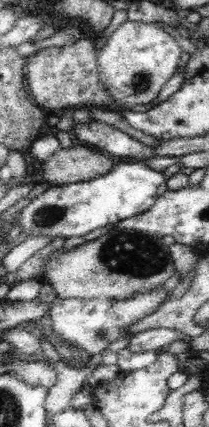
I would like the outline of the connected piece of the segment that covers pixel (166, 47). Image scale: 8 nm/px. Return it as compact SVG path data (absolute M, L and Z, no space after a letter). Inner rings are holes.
M128 20L99 50L97 56L99 79L118 107L127 109L132 105L148 105L159 96L162 86L178 70L182 52L178 42L157 24Z

